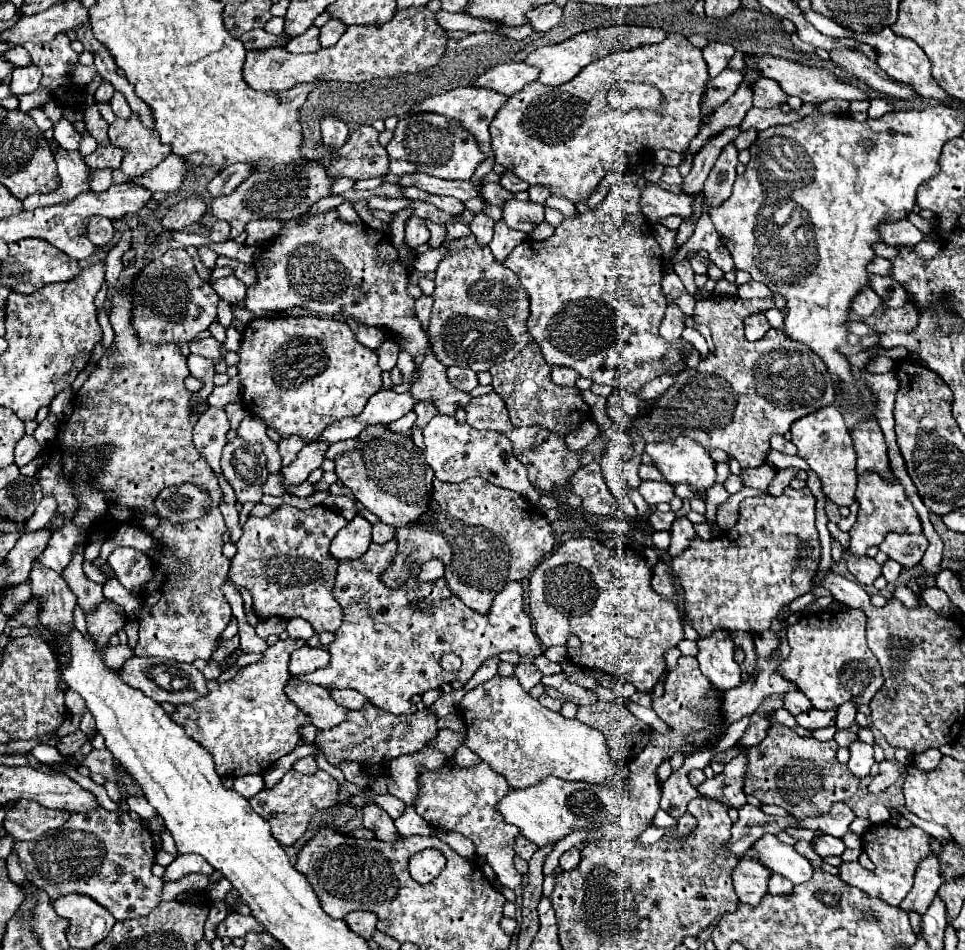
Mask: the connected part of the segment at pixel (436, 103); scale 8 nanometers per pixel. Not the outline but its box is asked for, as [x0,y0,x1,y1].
[413,87,507,185]

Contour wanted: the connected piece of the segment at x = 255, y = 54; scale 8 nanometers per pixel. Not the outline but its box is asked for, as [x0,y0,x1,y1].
[245,7,447,91]

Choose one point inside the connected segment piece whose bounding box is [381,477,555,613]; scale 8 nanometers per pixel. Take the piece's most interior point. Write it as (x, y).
(486, 536)

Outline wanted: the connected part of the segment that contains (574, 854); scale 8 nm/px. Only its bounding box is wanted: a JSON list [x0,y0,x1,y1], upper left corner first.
[559,847,581,871]

